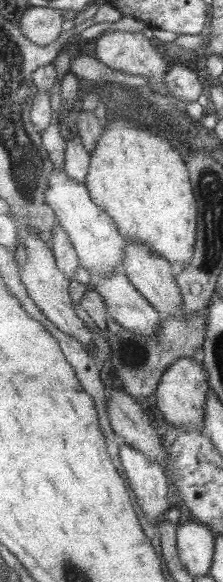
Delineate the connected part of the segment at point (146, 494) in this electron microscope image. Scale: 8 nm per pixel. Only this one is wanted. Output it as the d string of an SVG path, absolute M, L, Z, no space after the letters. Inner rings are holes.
M118 440L119 458L122 469L128 478L136 496L141 513L151 519L154 525L165 515L168 509L168 483L162 467L152 461L147 454L132 449Z

